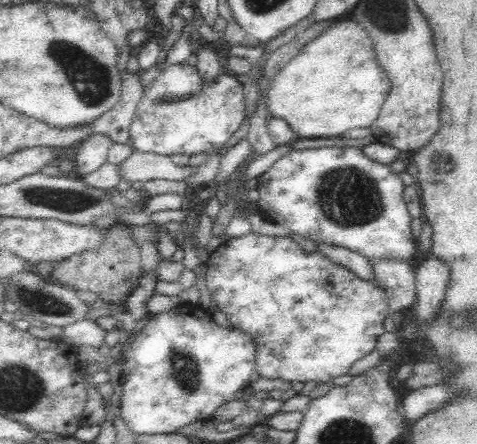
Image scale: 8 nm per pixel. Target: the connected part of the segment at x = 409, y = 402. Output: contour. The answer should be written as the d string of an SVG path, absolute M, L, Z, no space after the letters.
M430 385L413 390L404 399L399 407L400 416L404 421L416 421L424 416L424 412L432 412L440 408L444 402L452 398L446 385Z

